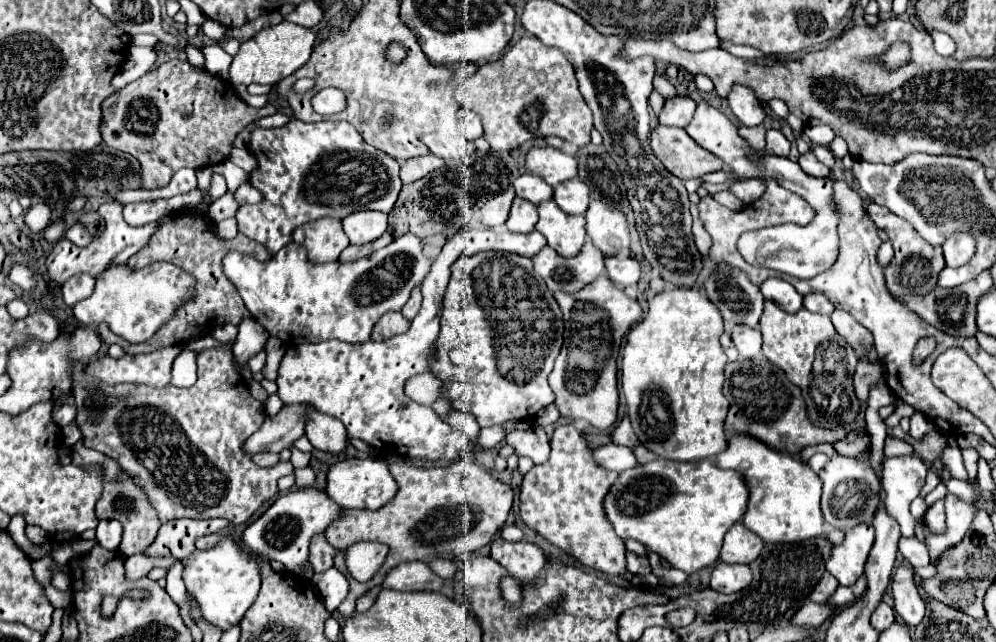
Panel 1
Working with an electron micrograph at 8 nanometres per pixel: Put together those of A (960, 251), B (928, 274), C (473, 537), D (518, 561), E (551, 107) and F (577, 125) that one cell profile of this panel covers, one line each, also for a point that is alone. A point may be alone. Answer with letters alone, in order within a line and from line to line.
A
B
C
D
E F

